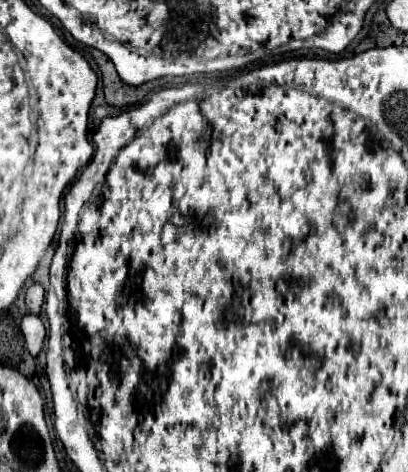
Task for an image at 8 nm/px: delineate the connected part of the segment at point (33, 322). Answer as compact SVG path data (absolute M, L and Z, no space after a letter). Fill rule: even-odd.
M25 314L23 320L21 320L21 332L25 336L25 344L27 344L27 350L31 352L31 356L37 356L43 348L43 342L45 342L45 326L43 326L43 320L35 314Z

